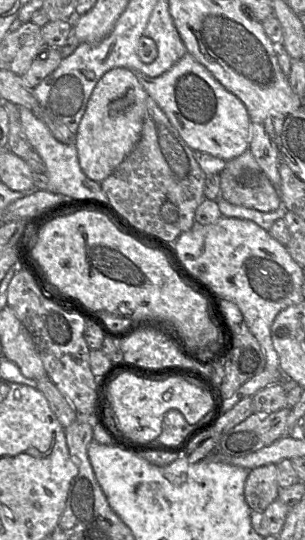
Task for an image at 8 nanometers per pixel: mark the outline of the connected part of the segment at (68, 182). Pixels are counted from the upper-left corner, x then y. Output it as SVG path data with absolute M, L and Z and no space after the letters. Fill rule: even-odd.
M19 107L20 122L32 148L41 156L46 166L49 179L48 191L74 198L94 197L108 201L103 192L101 183L89 179L79 165L78 152L75 145L59 142L45 123L36 118L27 108Z

